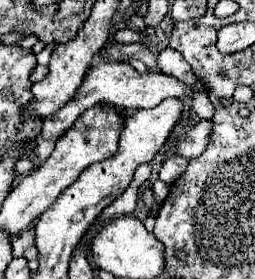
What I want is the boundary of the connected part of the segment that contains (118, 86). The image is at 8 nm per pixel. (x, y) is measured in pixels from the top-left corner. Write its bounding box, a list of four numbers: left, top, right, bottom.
[35,62,189,166]

